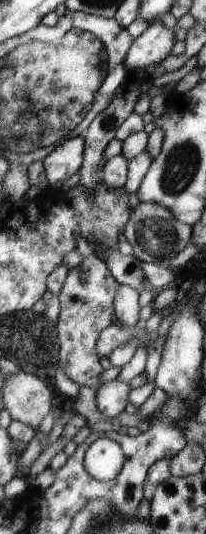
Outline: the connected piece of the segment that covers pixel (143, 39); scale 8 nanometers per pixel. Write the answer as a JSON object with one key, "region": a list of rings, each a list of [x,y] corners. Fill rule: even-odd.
{"region":[[[161,22],[149,25],[139,36],[133,38],[123,60],[126,72],[160,62],[174,44],[175,28],[166,28]]]}

